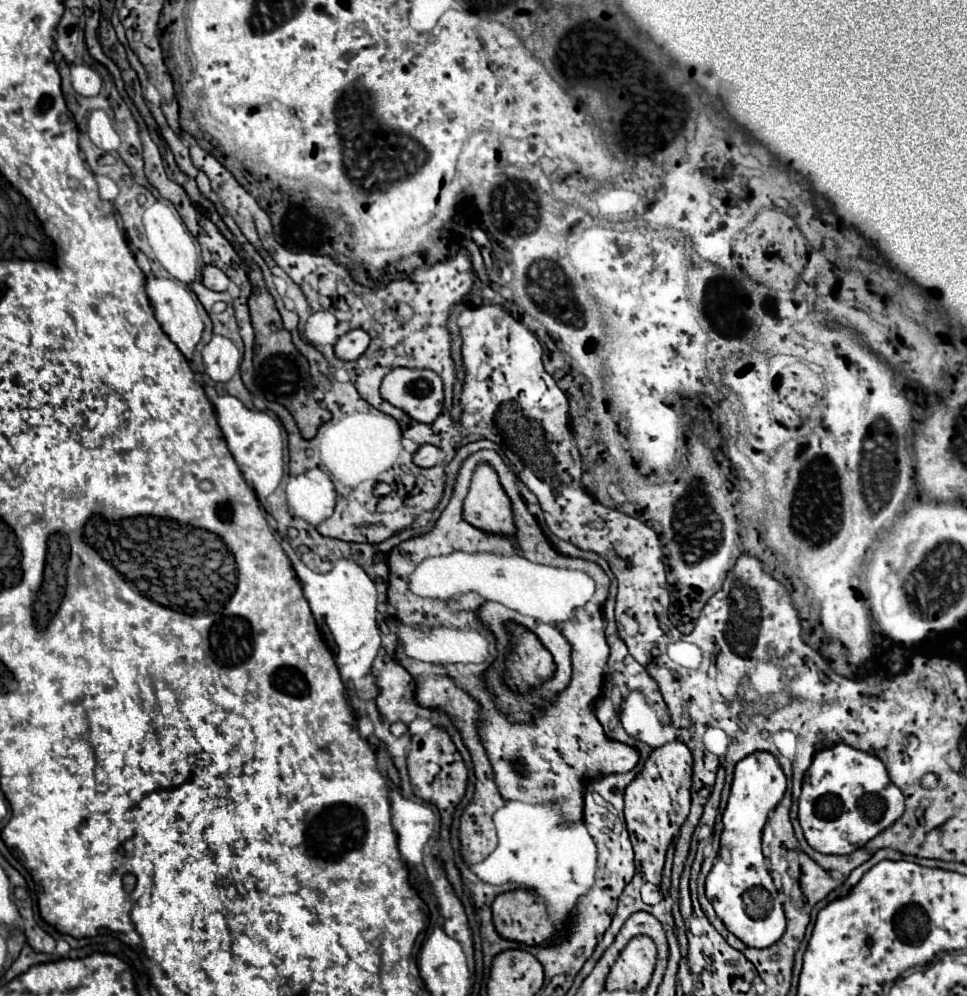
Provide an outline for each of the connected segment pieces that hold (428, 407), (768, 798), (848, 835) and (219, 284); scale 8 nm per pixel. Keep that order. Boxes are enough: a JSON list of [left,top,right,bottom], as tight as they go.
[[380,369,442,423],[706,751,786,949],[798,743,904,855],[202,265,230,291]]

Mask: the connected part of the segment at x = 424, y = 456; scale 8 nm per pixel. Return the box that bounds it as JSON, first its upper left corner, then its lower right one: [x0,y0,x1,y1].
[414,445,442,467]

